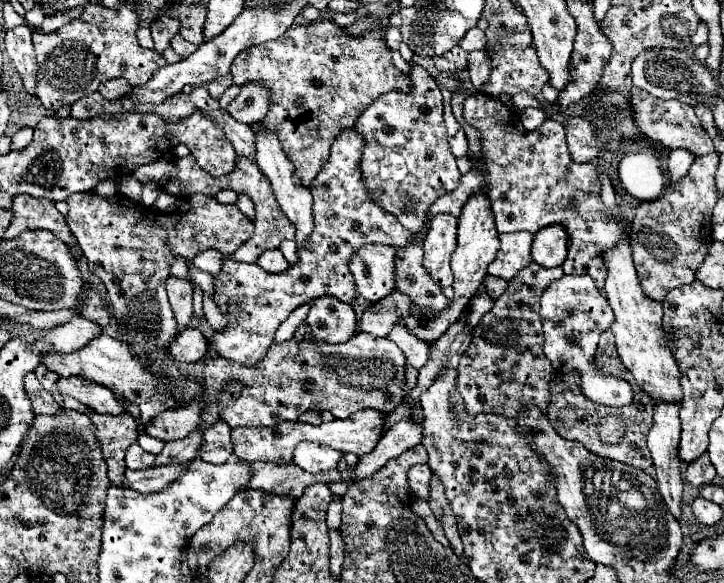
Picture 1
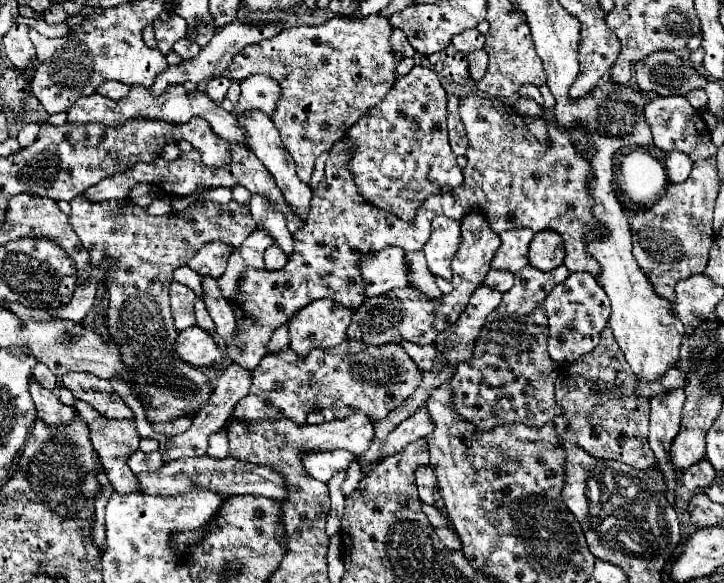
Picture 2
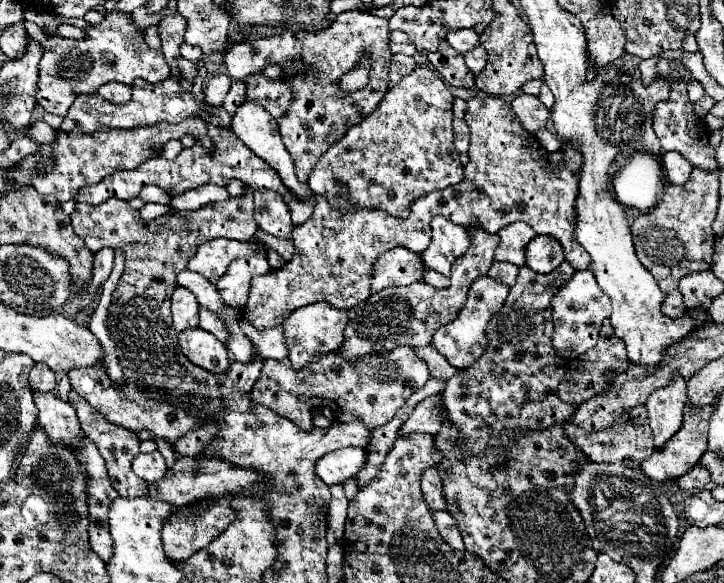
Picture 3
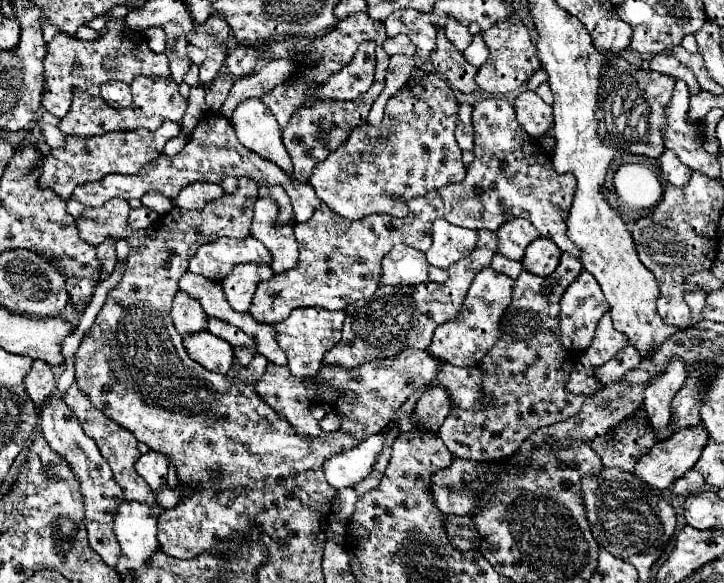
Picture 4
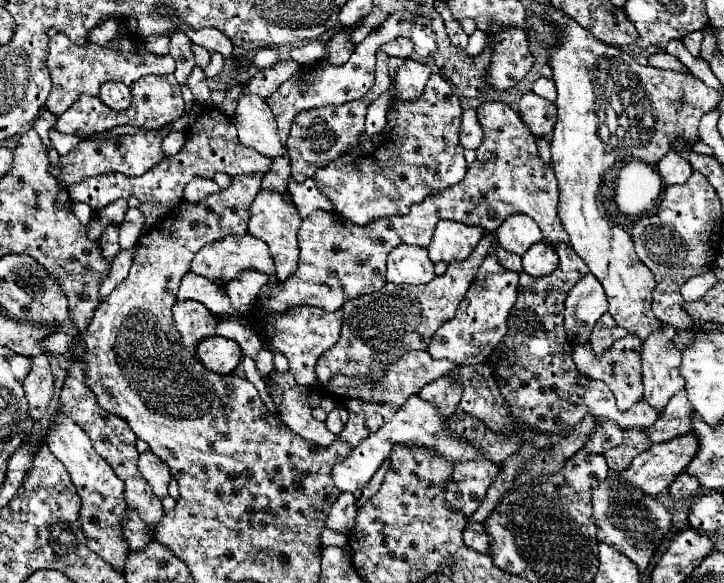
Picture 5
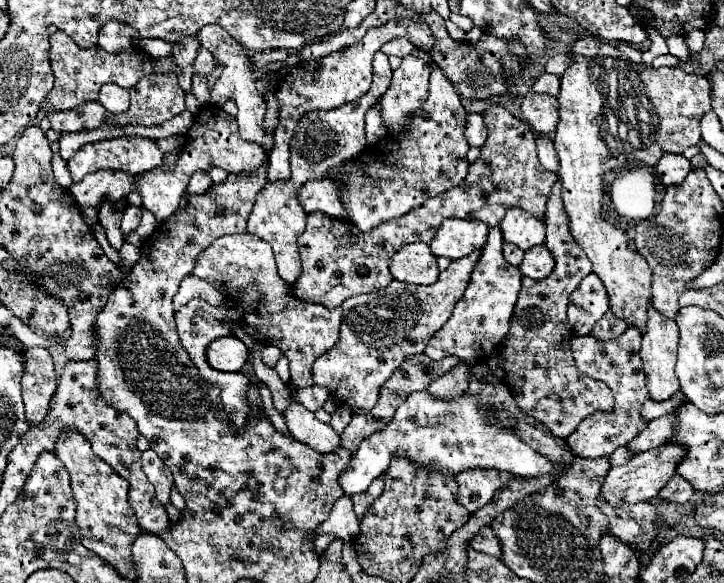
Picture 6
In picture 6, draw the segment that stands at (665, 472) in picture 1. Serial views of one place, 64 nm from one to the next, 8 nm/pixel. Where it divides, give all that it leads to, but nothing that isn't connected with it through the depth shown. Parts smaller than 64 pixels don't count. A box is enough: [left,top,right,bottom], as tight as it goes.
[640,308,680,402]

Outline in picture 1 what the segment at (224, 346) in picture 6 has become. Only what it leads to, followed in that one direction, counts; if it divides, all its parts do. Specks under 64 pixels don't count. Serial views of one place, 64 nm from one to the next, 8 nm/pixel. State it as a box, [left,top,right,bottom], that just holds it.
[170,328,208,362]

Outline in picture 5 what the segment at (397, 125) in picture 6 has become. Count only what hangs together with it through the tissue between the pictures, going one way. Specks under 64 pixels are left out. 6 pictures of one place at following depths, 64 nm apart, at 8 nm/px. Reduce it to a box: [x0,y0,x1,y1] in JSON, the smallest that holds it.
[392,60,432,100]

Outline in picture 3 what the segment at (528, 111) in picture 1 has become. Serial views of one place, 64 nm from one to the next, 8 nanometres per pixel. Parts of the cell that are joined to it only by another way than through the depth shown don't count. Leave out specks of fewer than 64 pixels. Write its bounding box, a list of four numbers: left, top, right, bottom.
[534,128,562,152]

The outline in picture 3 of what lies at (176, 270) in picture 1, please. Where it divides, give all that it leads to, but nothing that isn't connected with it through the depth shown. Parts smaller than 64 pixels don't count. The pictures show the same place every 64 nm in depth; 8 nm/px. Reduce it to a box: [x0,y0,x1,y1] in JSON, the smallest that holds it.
[176,270,222,312]

